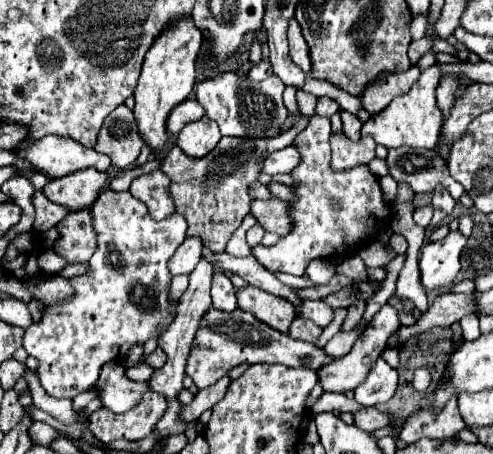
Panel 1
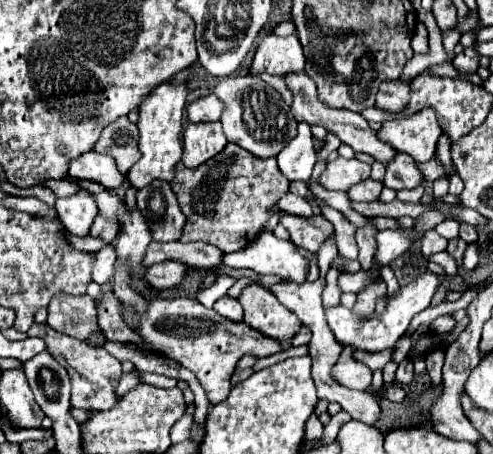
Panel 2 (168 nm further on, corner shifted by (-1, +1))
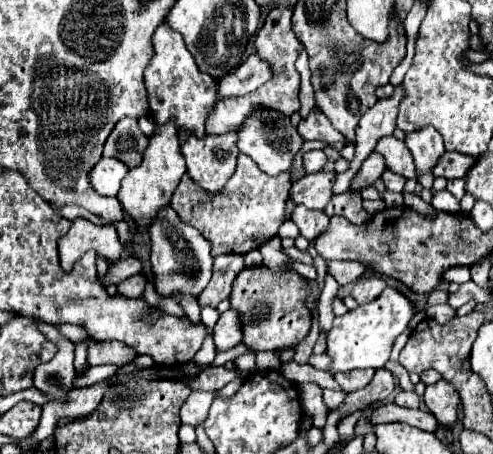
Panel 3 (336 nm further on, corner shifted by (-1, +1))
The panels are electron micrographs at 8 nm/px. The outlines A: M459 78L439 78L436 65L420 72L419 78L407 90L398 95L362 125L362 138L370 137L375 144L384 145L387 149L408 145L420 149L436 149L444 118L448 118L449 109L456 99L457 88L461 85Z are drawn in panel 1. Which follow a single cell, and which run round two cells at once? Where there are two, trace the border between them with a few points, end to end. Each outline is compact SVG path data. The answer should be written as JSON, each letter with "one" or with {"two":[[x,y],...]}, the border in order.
{"A":{"two":[[440,78],[435,90],[435,97],[436,105],[444,117]]}}

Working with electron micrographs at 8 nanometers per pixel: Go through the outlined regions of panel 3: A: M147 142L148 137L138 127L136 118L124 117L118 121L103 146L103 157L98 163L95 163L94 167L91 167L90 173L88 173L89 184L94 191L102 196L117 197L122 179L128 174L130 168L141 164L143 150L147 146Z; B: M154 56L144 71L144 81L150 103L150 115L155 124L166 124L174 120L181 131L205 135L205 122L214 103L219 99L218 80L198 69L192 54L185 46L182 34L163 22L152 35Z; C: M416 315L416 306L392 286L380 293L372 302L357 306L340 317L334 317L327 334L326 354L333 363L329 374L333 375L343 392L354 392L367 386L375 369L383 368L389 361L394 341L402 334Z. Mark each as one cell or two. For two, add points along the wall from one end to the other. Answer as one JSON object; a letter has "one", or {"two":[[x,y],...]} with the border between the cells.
{"A":{"two":[[103,157],[115,157],[130,167]]},"B":"one","C":{"two":[[374,369],[354,368],[346,371],[336,371],[332,374]]}}

